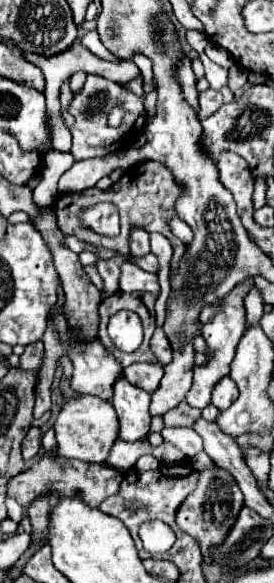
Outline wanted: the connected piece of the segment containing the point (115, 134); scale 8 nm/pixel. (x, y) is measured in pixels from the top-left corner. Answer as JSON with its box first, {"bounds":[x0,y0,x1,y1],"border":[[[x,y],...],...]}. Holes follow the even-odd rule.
{"bounds":[69,75,147,161],"border":[[[87,75],[87,81],[85,81],[81,93],[77,93],[69,105],[69,113],[75,117],[75,125],[71,129],[71,135],[73,135],[71,153],[77,161],[91,159],[91,157],[103,157],[107,153],[115,153],[115,151],[127,147],[129,141],[143,131],[143,125],[147,119],[141,97],[137,97],[133,91],[123,89],[119,83],[113,83],[113,81],[109,81],[105,77],[97,77],[97,75]],[[113,99],[119,99],[125,109],[125,119],[119,127],[107,125],[107,113],[109,113]]]}

